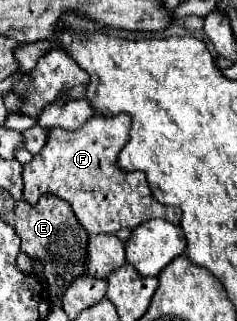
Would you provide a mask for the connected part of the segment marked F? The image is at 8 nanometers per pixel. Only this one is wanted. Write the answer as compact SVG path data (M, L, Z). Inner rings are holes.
M92 115L86 125L76 131L64 131L60 127L48 129L46 145L34 159L22 165L24 199L36 205L38 195L50 193L68 201L76 213L76 219L90 235L116 233L120 229L136 229L148 219L162 217L174 225L180 223L180 209L158 203L148 187L142 171L124 173L116 167L116 157L130 137L130 115L116 117Z

